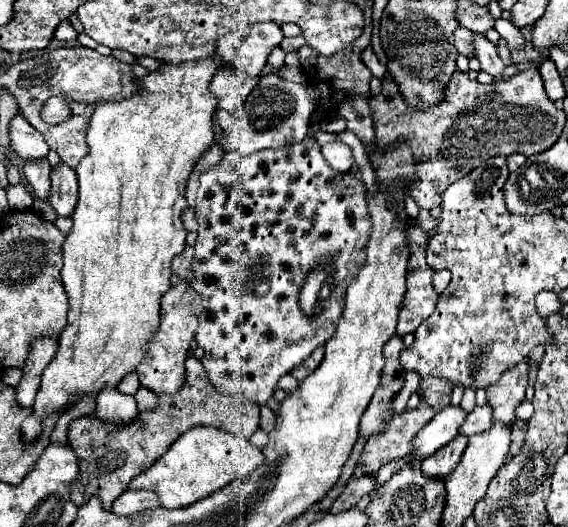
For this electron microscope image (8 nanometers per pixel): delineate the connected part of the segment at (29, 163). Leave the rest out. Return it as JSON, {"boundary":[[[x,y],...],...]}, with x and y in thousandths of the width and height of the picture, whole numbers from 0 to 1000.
{"boundary":[[[65,300],[65,304],[44,304],[40,315],[40,330],[48,338],[48,345],[58,353],[58,361],[65,364],[65,372],[72,380],[83,380],[86,372],[86,353],[90,353],[90,311],[83,300]]]}

